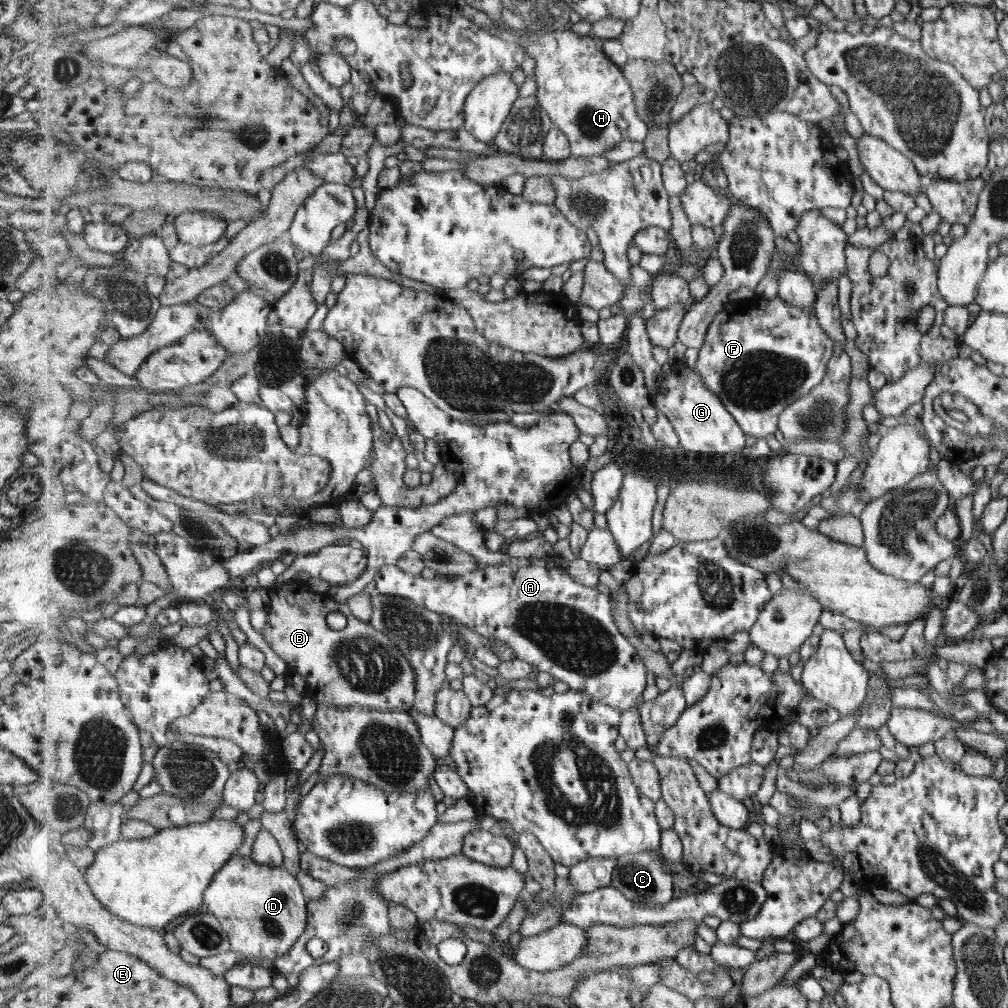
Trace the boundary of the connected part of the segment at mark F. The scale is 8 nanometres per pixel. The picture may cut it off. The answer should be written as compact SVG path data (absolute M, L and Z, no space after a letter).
M780 295L772 299L752 296L748 300L728 299L725 307L709 326L705 344L699 349L696 369L703 376L707 388L711 388L726 404L747 434L755 438L769 438L777 432L779 419L787 405L808 395L827 376L827 366L833 353L831 336L821 328L816 312L793 306Z

